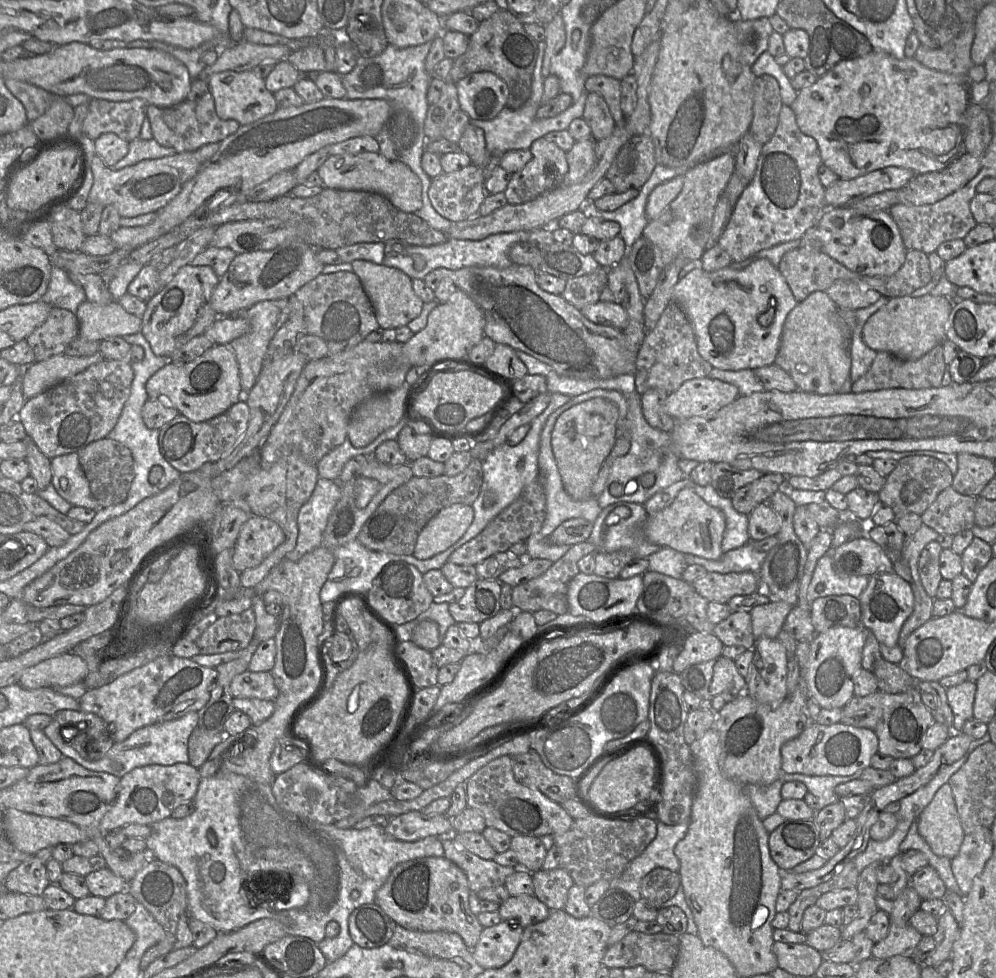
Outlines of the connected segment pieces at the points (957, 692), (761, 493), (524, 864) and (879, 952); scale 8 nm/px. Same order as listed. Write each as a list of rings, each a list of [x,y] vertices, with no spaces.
[[[966,680],[947,689],[947,698],[953,711],[953,732],[961,732],[966,721],[973,718],[976,683]]]
[[[763,474],[754,482],[738,489],[731,497],[733,507],[740,513],[749,515],[755,507],[768,502],[770,497],[785,488],[785,480],[781,474]]]
[[[514,836],[511,838],[510,849],[513,850],[518,858],[516,870],[527,870],[530,873],[542,869],[547,849],[538,837],[533,836]]]
[[[891,922],[887,937],[874,944],[872,957],[890,958],[896,955],[913,957],[913,953],[922,938],[911,925],[898,926]]]

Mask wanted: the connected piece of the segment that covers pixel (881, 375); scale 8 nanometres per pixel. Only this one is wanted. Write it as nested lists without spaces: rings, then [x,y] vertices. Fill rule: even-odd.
[[[937,345],[923,357],[914,361],[899,359],[888,352],[877,352],[868,371],[852,383],[851,392],[861,393],[882,389],[925,389],[942,387],[947,365],[944,361],[943,345]]]

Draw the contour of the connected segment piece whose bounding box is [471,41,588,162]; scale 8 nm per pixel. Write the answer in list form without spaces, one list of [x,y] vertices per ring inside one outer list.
[[[537,42],[537,47],[539,49],[539,54],[533,73],[531,96],[528,101],[518,110],[510,110],[504,107],[500,113],[490,121],[471,120],[474,126],[484,131],[487,150],[492,159],[495,159],[496,162],[509,151],[529,150],[535,140],[544,137],[550,132],[567,130],[574,119],[582,118],[583,116],[588,93],[580,95],[578,100],[573,100],[573,104],[569,108],[554,117],[544,119],[538,119],[536,117],[536,112],[541,105],[540,100],[544,91],[545,77],[542,73],[542,66],[545,53],[545,42]]]

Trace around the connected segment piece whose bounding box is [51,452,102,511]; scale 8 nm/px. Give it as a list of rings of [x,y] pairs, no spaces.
[[[76,452],[51,459],[52,480],[57,493],[72,506],[98,511],[102,507],[93,497],[89,481]]]

